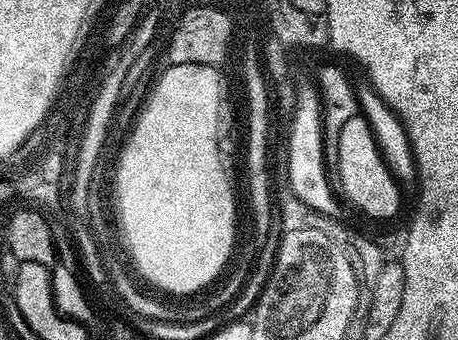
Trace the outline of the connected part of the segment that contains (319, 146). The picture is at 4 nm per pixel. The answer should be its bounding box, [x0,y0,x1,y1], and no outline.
[289,85,342,218]

